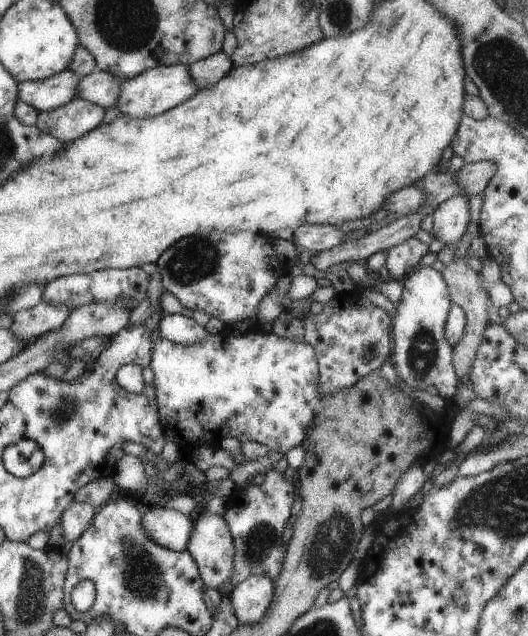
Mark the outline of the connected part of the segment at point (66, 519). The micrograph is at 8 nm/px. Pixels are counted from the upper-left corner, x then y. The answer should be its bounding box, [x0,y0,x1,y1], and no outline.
[59,502,96,543]

